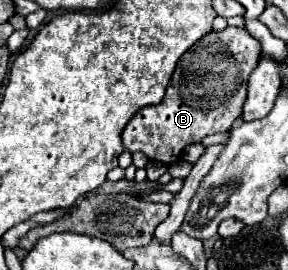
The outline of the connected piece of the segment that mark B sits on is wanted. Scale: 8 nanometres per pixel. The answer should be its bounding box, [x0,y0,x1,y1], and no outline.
[122,28,262,166]

